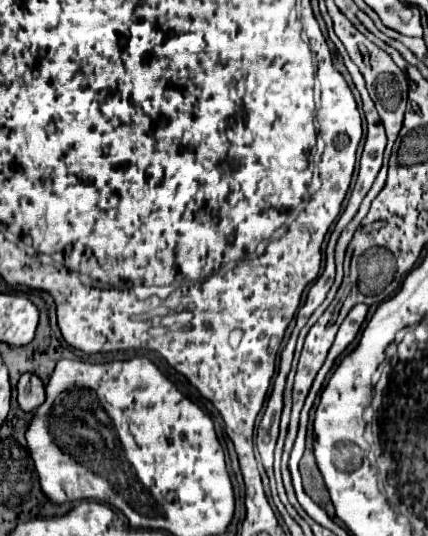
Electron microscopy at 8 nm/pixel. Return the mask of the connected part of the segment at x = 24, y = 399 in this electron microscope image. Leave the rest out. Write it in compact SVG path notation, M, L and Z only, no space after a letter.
M23 375L17 385L19 405L25 413L33 413L45 401L45 387L37 375Z

